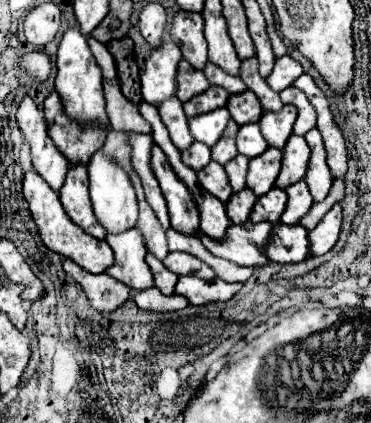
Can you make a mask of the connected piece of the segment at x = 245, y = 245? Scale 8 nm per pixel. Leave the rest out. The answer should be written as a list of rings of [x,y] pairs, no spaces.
[[[261,222],[261,224],[229,224],[223,240],[211,240],[203,232],[195,232],[195,236],[201,240],[201,244],[213,252],[219,258],[231,260],[239,266],[261,266],[269,260],[263,256],[263,248],[267,246],[267,240],[271,238],[273,224]]]

